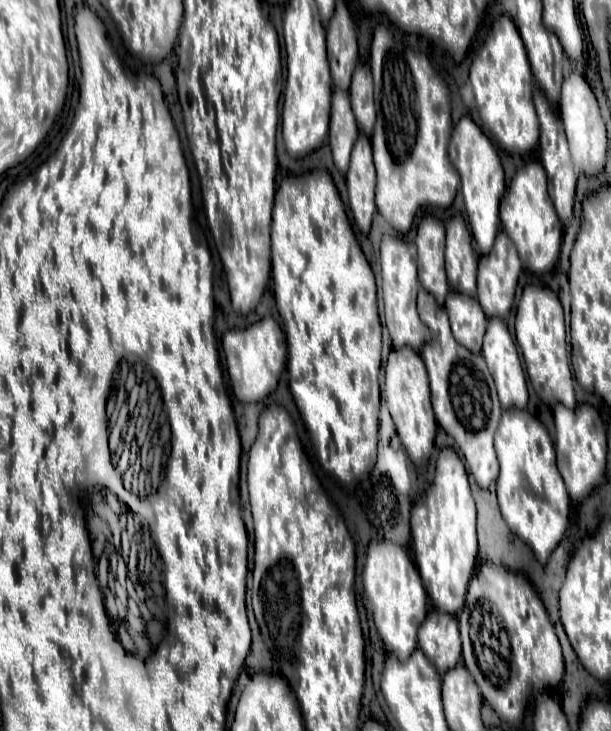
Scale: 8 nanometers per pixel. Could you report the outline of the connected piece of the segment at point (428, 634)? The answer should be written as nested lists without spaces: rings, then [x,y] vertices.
[[[436,610],[428,612],[418,632],[418,648],[434,664],[440,676],[448,672],[448,668],[454,668],[462,656],[456,616]]]

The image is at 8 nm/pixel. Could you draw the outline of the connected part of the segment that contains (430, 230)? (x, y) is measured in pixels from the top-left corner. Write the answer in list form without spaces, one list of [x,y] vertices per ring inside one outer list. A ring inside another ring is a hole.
[[[424,216],[416,232],[418,248],[418,278],[422,288],[444,306],[446,294],[450,292],[446,270],[444,270],[444,224],[432,216]]]

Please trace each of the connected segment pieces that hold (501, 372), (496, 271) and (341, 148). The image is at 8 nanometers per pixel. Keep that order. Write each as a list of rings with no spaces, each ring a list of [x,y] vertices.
[[[488,320],[488,330],[482,344],[482,356],[486,360],[492,378],[496,380],[496,390],[504,410],[526,408],[528,386],[518,358],[514,340],[504,324],[504,320]]]
[[[498,232],[492,252],[488,256],[482,256],[478,262],[478,300],[488,318],[494,318],[494,316],[506,318],[510,314],[520,272],[522,272],[522,264],[512,240],[508,240],[504,232]]]
[[[334,90],[332,94],[332,114],[330,114],[330,148],[338,172],[344,176],[350,164],[350,154],[358,138],[358,126],[352,116],[348,92]]]

